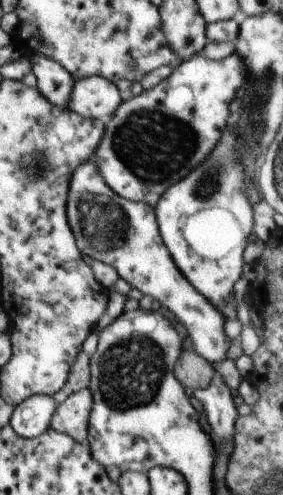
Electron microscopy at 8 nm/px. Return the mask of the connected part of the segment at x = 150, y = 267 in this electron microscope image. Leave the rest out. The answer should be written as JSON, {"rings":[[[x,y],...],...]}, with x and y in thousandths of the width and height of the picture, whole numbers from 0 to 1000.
{"rings":[[[332,313],[254,349],[233,436],[290,515],[403,539],[466,582],[551,604],[583,630],[650,657],[686,711],[735,735],[753,739],[802,723],[816,685],[792,671],[795,644],[622,541],[565,477],[548,422],[403,392],[367,368]]]}

